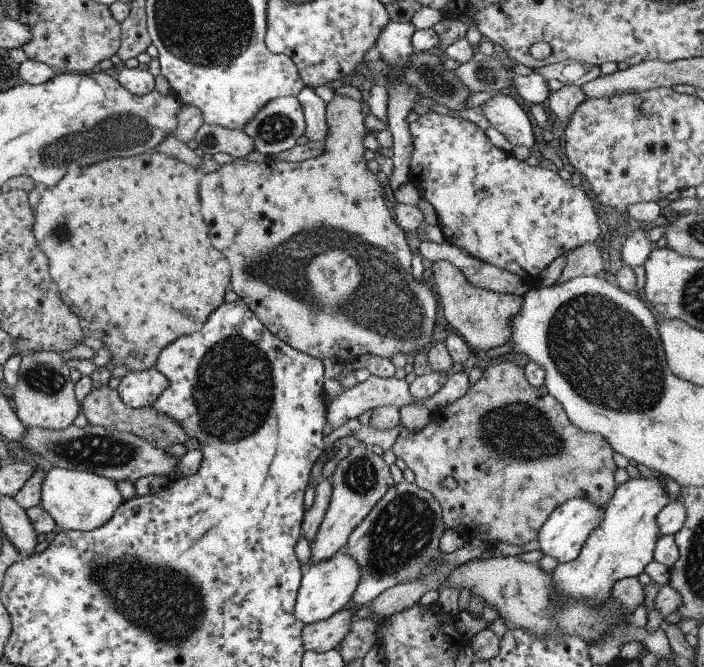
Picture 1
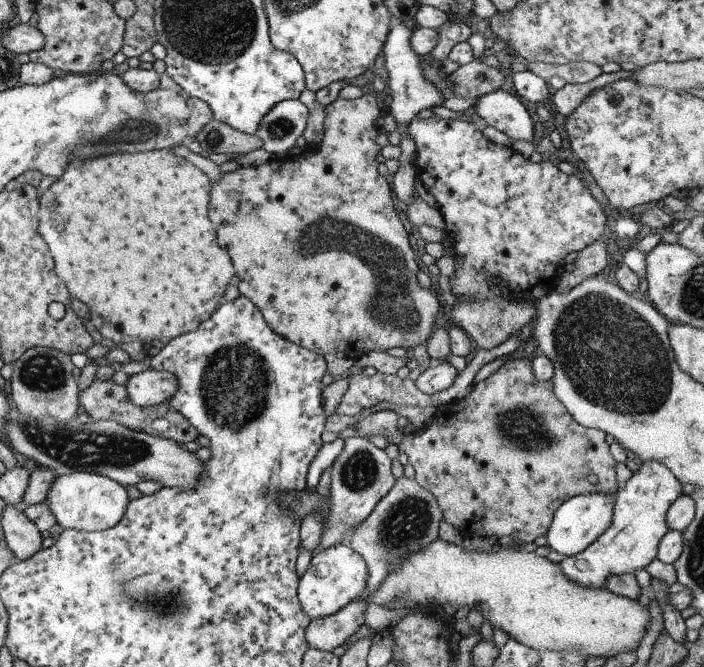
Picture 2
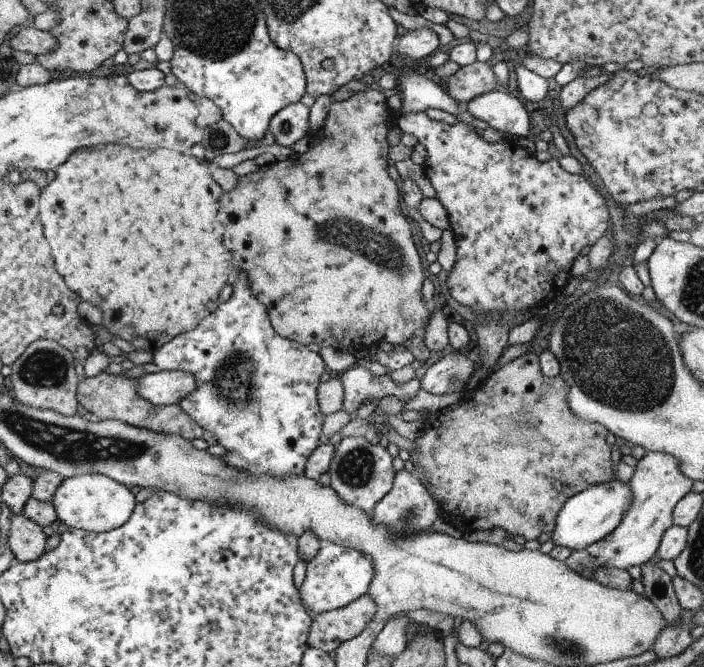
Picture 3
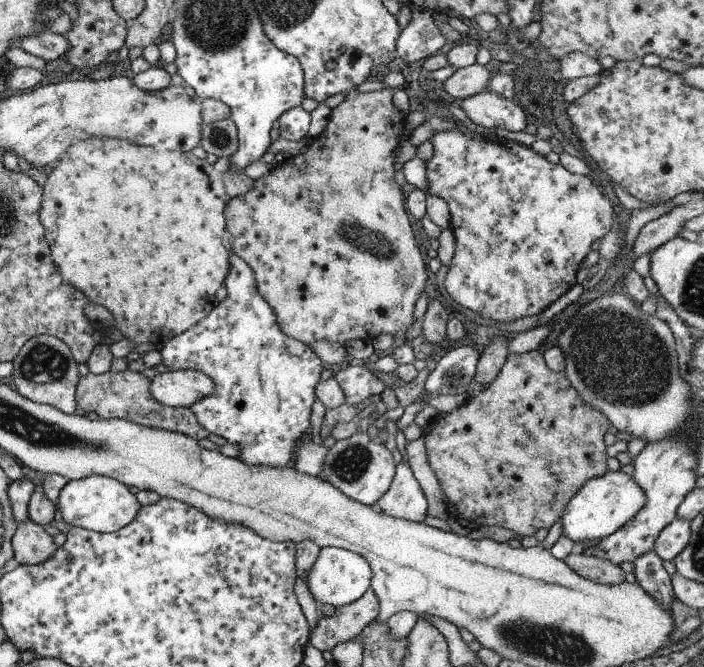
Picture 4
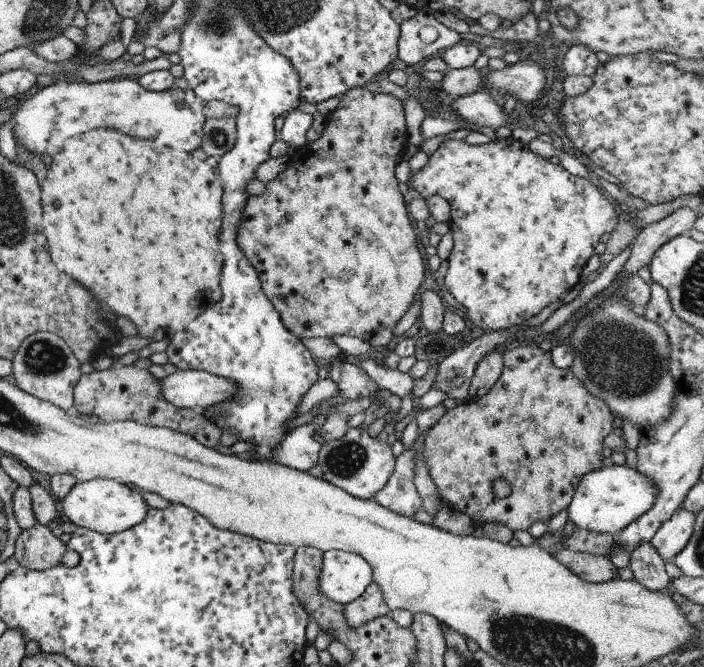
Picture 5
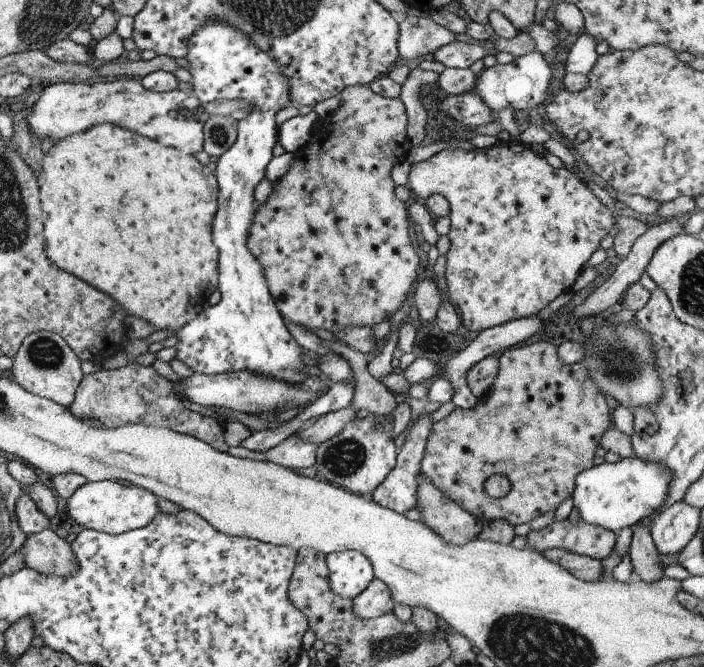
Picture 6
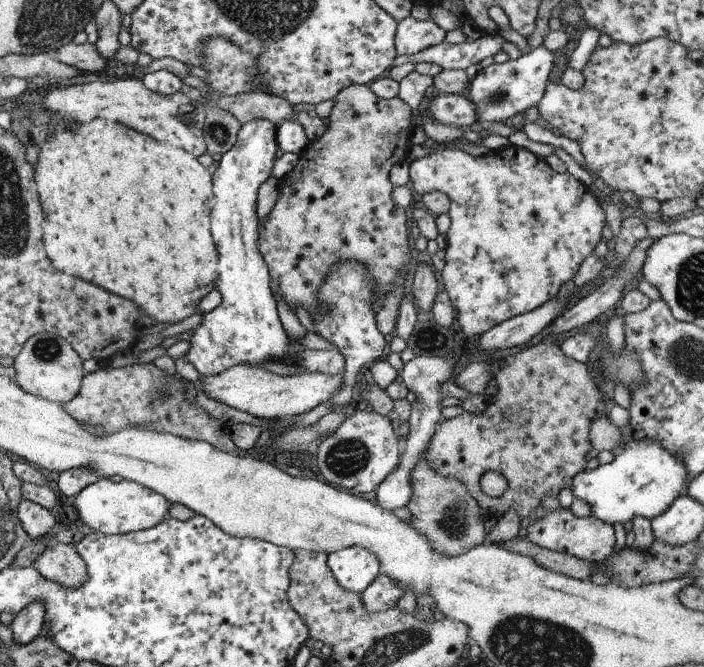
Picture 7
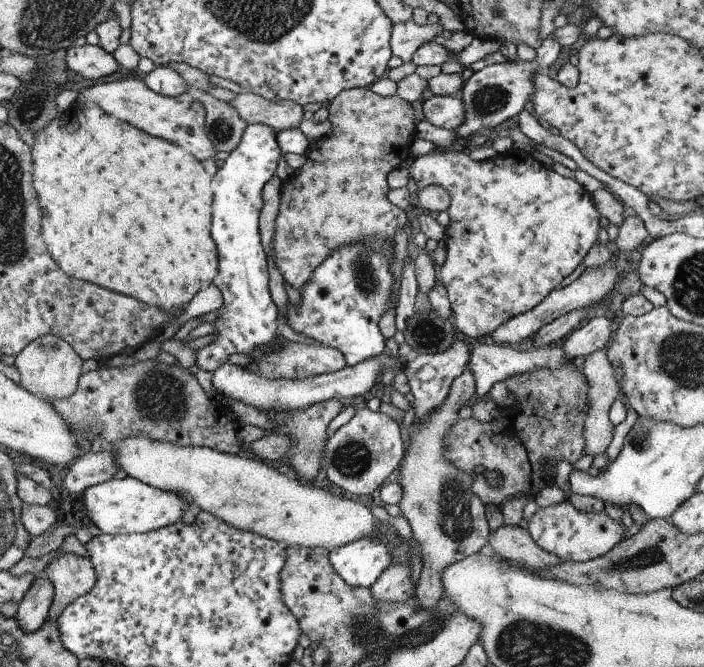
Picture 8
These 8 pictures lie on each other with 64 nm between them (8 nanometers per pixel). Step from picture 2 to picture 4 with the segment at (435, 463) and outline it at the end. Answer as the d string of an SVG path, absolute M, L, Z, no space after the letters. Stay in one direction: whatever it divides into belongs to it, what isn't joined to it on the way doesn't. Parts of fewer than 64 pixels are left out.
M533 349L516 354L506 352L506 359L497 376L495 376L495 380L492 380L483 392L480 392L477 396L468 397L463 405L458 406L449 413L438 414L429 424L424 426L421 436L425 446L427 464L433 471L439 488L445 496L446 513L448 515L453 514L457 519L465 520L471 529L479 526L497 525L508 528L511 532L515 532L518 538L521 538L523 536L533 536L539 528L545 528L545 530L551 528L560 519L561 513L565 512L565 506L580 486L591 477L595 478L595 476L605 474L607 454L605 454L604 435L610 431L612 429L605 416L579 400L577 390L569 384L565 372L551 372L545 366L542 354L537 349Z

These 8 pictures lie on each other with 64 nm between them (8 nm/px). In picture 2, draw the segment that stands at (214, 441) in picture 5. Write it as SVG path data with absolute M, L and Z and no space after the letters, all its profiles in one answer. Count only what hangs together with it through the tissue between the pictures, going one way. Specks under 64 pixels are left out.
M93 378L87 388L78 391L78 401L81 408L93 421L113 420L129 430L143 432L149 436L157 436L157 438L167 438L167 440L173 440L177 444L191 442L199 436L197 430L171 406L166 403L145 407L137 406L127 397L125 386L115 384L111 378L103 381Z

